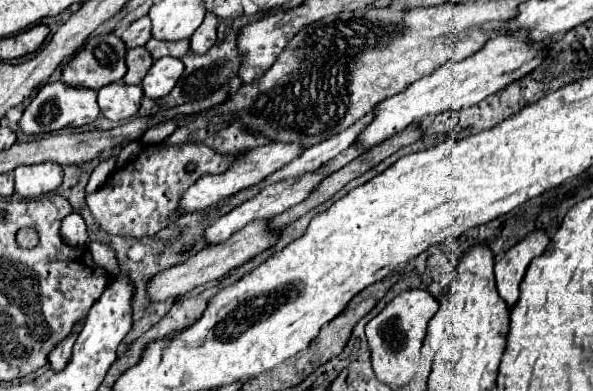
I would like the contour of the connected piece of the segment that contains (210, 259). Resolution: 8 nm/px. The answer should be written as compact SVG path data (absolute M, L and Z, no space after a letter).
M262 219L256 223L250 223L242 231L234 233L228 241L214 245L214 247L204 247L202 251L188 257L184 263L156 273L154 279L148 283L148 299L154 303L160 303L160 301L166 301L170 297L182 297L182 295L190 293L194 287L200 287L208 281L216 281L222 275L226 275L228 271L236 269L238 265L244 265L248 259L252 259L254 255L262 253L264 249L268 249L270 245L276 243L276 233L270 233L266 223L268 221L262 221Z

